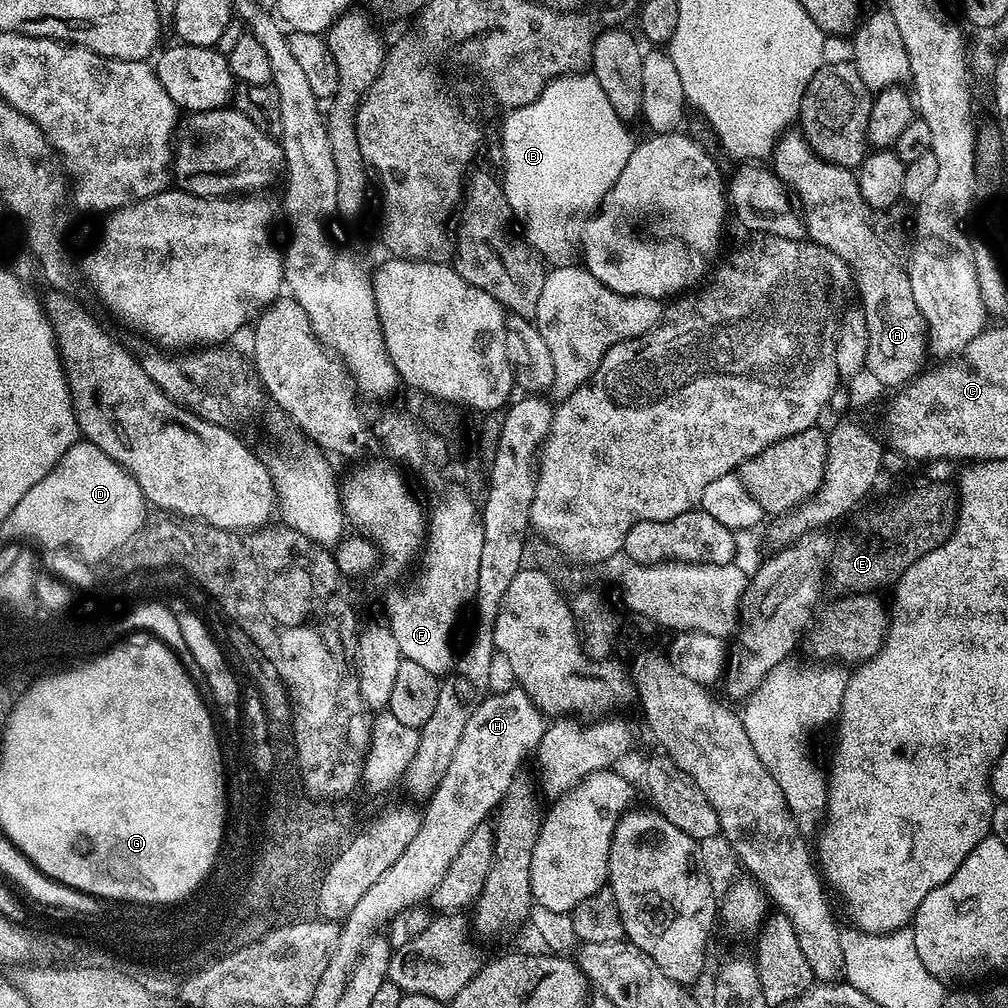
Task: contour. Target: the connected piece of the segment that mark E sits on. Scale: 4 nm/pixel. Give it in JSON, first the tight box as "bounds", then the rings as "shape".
{"bounds":[826,484,957,594],"shape":[[[920,484],[901,496],[890,497],[885,504],[861,507],[851,517],[852,525],[836,540],[832,560],[830,556],[826,564],[827,583],[832,583],[836,594],[876,594],[879,588],[891,589],[918,558],[950,538],[957,507],[957,493],[948,484]]]}

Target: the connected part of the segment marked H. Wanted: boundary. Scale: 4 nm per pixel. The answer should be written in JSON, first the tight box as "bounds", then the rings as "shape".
{"bounds":[322,688,546,986],"shape":[[[515,688],[487,695],[481,701],[478,710],[474,710],[474,714],[470,714],[470,718],[466,722],[466,730],[462,730],[462,738],[454,750],[454,758],[450,758],[450,766],[447,768],[442,782],[438,782],[434,794],[429,796],[423,805],[418,834],[414,834],[410,846],[406,846],[406,850],[402,850],[398,862],[394,862],[394,866],[390,866],[390,870],[386,870],[386,874],[382,874],[382,878],[378,878],[378,882],[374,882],[374,886],[370,886],[370,890],[366,890],[366,894],[362,894],[362,898],[354,906],[354,910],[350,910],[348,917],[340,924],[338,950],[334,950],[334,954],[330,958],[330,966],[326,966],[326,974],[322,974],[322,985],[343,986],[347,984],[352,977],[352,967],[364,952],[368,941],[379,933],[376,931],[387,920],[394,919],[399,912],[400,916],[415,909],[420,906],[423,900],[427,901],[434,894],[435,888],[447,876],[450,864],[454,862],[454,858],[457,857],[474,828],[487,821],[500,807],[500,799],[506,794],[510,782],[518,775],[518,771],[521,769],[519,768],[520,762],[524,755],[539,749],[540,739],[546,727],[546,719],[544,720],[540,711],[538,705],[524,691]]]}

